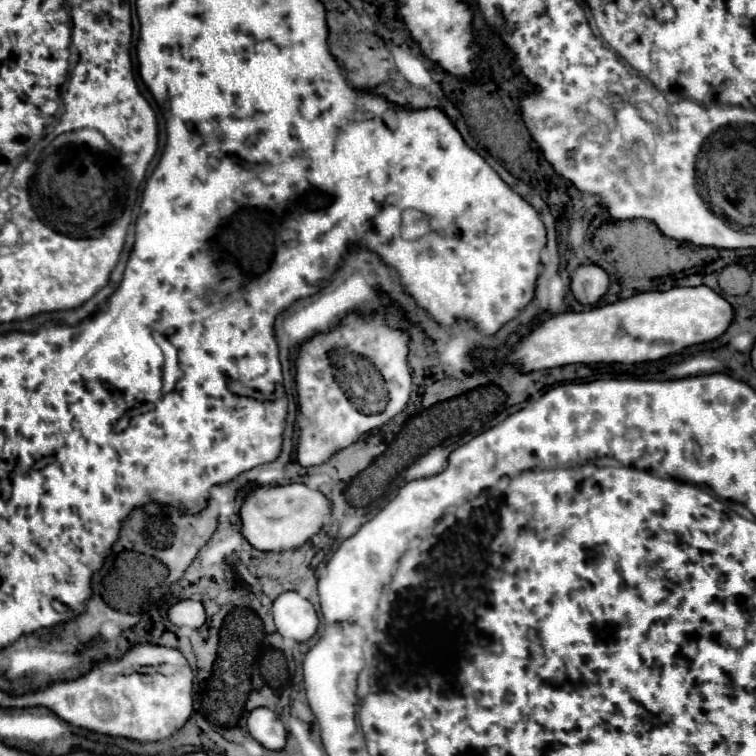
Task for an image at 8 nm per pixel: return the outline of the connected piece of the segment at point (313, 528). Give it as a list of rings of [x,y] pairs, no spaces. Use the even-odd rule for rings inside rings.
[[[287,484],[287,486],[263,486],[253,490],[241,506],[243,536],[249,544],[261,552],[283,552],[297,550],[309,542],[325,524],[331,514],[329,500],[319,492],[311,490],[305,484]]]

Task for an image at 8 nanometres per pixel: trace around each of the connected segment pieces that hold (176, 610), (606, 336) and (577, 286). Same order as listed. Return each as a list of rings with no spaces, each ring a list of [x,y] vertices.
[[[183,600],[169,608],[169,618],[175,626],[187,626],[187,628],[201,628],[205,624],[205,608],[201,602],[195,600]]]
[[[709,286],[643,292],[615,304],[595,306],[585,312],[563,312],[547,318],[517,344],[509,362],[519,364],[523,372],[547,370],[565,364],[651,362],[719,338],[733,322],[733,316],[733,306]]]
[[[595,264],[579,266],[571,278],[571,292],[583,306],[593,306],[601,302],[609,288],[609,276],[603,268]]]

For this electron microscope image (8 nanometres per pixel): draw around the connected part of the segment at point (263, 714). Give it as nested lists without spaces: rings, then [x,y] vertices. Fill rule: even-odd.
[[[257,708],[249,714],[249,734],[269,750],[281,750],[287,740],[287,730],[281,718],[269,708]]]

